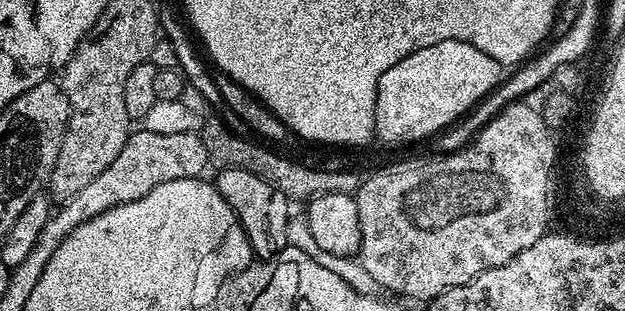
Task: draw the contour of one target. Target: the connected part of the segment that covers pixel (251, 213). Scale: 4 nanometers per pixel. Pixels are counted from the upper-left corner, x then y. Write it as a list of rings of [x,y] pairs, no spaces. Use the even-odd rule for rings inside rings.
[[[223,167],[216,172],[215,186],[223,201],[231,205],[231,209],[237,214],[237,220],[241,222],[241,228],[245,231],[245,237],[249,240],[249,250],[255,256],[272,260],[286,250],[288,244],[288,223],[291,218],[290,200],[285,198],[279,189],[267,185],[263,177],[255,177],[255,173],[247,173],[247,169],[235,169]]]

